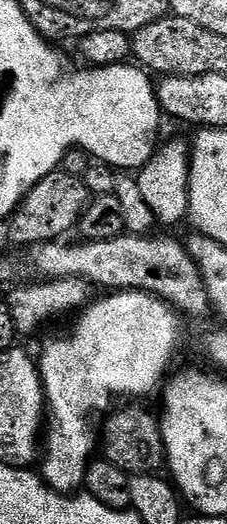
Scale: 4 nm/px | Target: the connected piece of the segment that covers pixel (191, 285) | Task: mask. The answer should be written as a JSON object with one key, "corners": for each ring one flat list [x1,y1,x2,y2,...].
{"corners":[[122,233,110,239,76,241,77,243,65,243,69,241,38,243,36,247,28,248,29,267,33,271,38,271,41,274,38,276,45,281,80,279,94,288,109,287,105,289,113,293,147,291,150,295,156,295,168,303,182,316,203,318,208,311,211,311,211,304,195,261,185,252,182,242,153,238,152,234]]}

